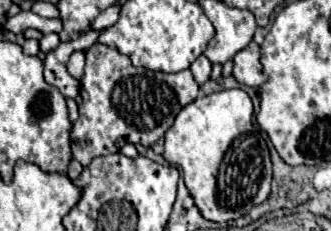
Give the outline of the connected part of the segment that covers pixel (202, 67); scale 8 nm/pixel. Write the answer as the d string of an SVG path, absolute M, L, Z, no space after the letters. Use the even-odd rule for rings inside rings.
M201 54L193 64L191 64L191 72L193 72L193 78L197 84L203 84L209 80L209 74L211 74L211 62Z

